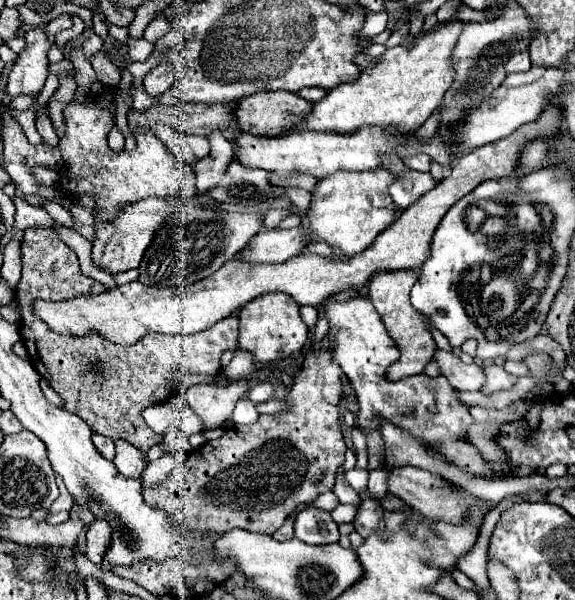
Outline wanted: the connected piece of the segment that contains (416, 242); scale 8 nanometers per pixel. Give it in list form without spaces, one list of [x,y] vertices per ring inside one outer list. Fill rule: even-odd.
[[[549,107],[541,113],[541,117],[533,123],[521,125],[509,137],[493,141],[489,145],[481,145],[461,155],[453,165],[451,173],[437,183],[429,193],[421,195],[417,203],[407,207],[401,217],[391,223],[385,231],[381,231],[367,249],[353,255],[351,259],[329,261],[325,257],[313,253],[299,253],[297,257],[287,259],[279,265],[249,265],[241,261],[227,261],[213,277],[205,281],[197,281],[197,285],[189,287],[173,287],[173,289],[151,289],[149,285],[141,285],[139,281],[127,283],[115,289],[109,289],[101,295],[83,295],[69,301],[35,301],[35,313],[55,331],[65,335],[87,335],[91,329],[97,329],[109,341],[121,345],[133,345],[147,333],[167,333],[167,335],[191,335],[203,331],[215,321],[231,315],[237,307],[243,307],[251,299],[281,291],[291,295],[299,305],[319,307],[329,295],[339,293],[343,289],[361,289],[375,273],[379,271],[395,271],[395,269],[419,269],[423,261],[429,257],[429,243],[437,223],[443,219],[447,209],[457,203],[463,195],[471,193],[479,183],[489,179],[511,177],[517,165],[517,155],[521,147],[531,139],[547,139],[557,135],[559,131],[559,109]]]

